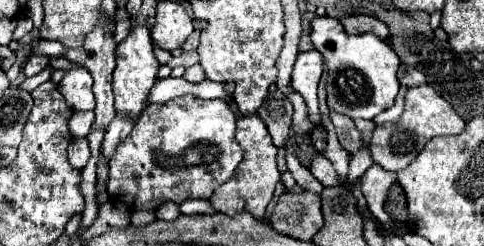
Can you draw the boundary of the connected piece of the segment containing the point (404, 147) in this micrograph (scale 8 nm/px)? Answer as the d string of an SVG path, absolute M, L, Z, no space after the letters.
M430 85L410 87L404 99L404 113L394 123L376 125L370 141L370 153L374 157L374 163L384 167L386 171L396 173L406 169L432 137L456 135L462 129L464 129L464 121L456 115L452 105L448 105L448 101L444 101Z

